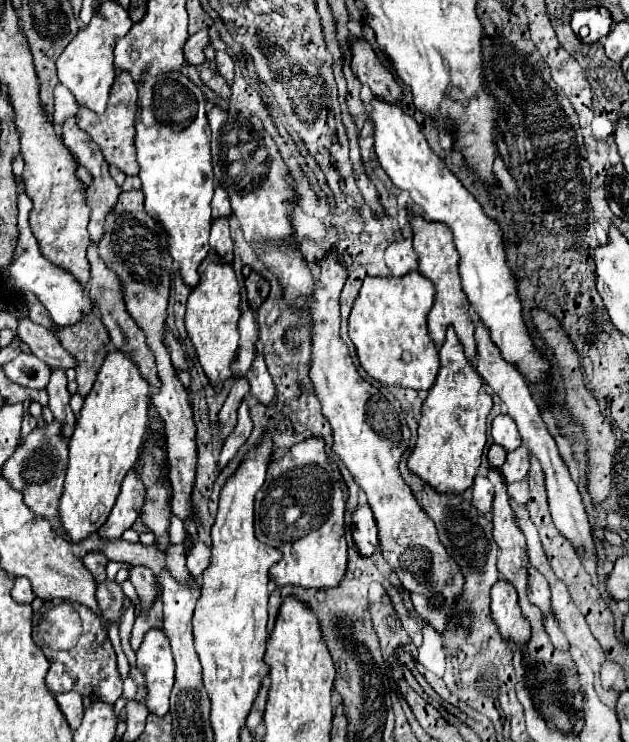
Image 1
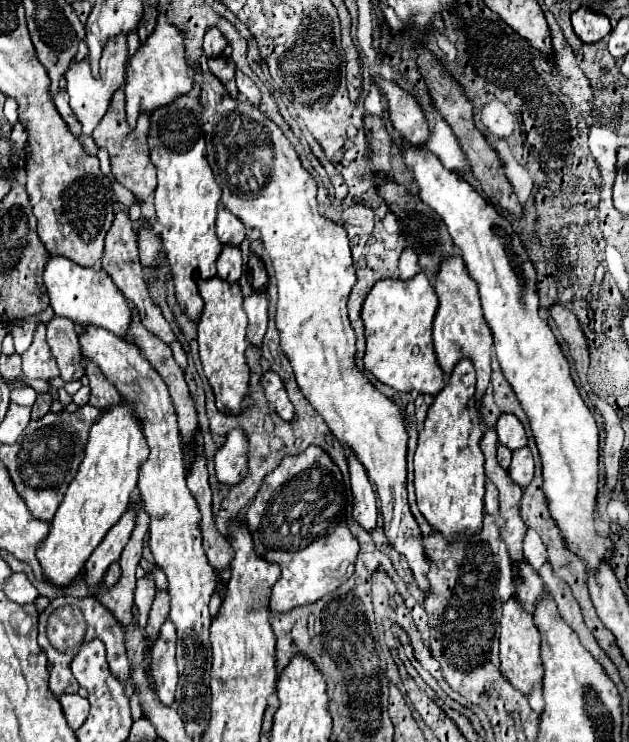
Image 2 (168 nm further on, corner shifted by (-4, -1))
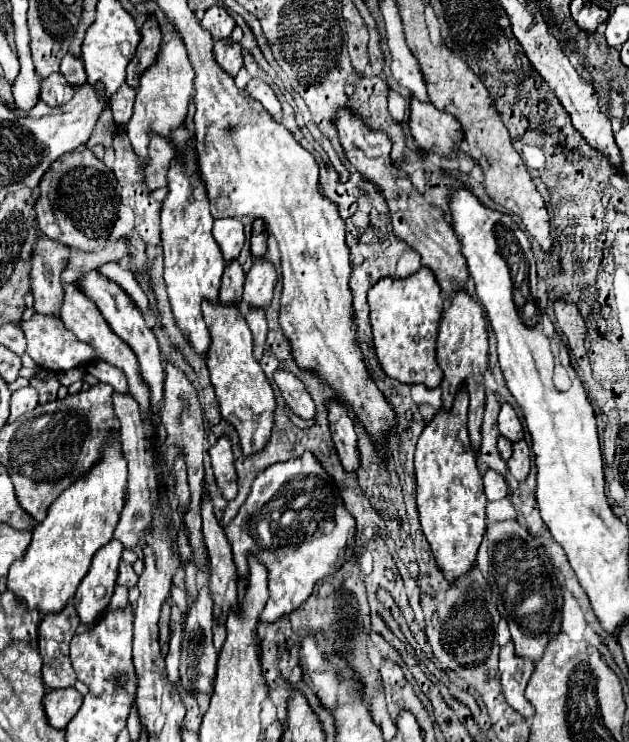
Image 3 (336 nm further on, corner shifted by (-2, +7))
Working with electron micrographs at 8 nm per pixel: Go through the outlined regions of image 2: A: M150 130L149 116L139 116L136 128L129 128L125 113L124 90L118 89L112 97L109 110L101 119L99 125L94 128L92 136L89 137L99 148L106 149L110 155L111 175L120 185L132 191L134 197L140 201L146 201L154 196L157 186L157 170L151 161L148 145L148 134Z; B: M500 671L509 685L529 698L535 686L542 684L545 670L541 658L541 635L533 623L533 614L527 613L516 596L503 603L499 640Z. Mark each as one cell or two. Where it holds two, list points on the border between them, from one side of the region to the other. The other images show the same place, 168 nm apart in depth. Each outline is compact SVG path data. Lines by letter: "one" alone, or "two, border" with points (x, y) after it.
A: one
B: one

